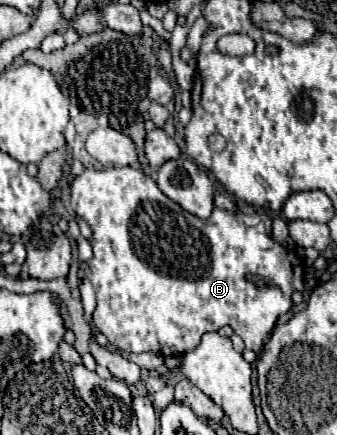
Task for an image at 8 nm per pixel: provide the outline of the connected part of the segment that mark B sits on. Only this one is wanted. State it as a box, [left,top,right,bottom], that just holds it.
[71,167,303,357]

